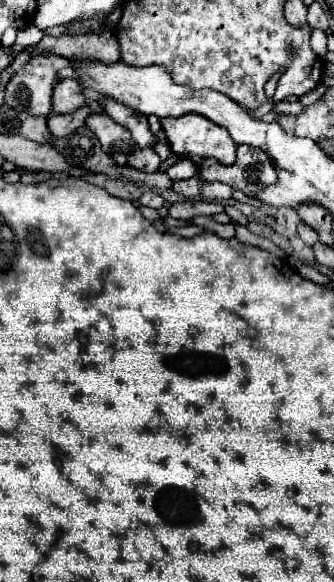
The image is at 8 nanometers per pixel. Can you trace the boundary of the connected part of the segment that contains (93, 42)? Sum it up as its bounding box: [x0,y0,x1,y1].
[26,29,120,65]

